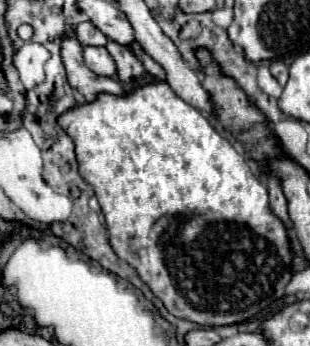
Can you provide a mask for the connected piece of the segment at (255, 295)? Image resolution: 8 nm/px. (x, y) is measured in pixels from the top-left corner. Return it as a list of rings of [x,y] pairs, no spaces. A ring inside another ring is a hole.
[[[149,82],[143,84],[141,88],[123,94],[123,96],[111,96],[111,94],[99,94],[97,100],[85,104],[85,106],[75,106],[67,110],[65,114],[59,116],[59,124],[65,128],[65,132],[73,138],[75,142],[75,154],[79,162],[79,172],[85,182],[89,182],[95,190],[95,196],[99,200],[99,206],[105,214],[105,224],[109,230],[109,244],[113,252],[131,264],[139,278],[153,290],[153,294],[165,304],[165,308],[183,320],[195,322],[205,328],[213,326],[227,326],[227,324],[239,324],[245,322],[253,316],[257,316],[261,310],[273,304],[273,300],[281,300],[285,296],[285,288],[293,278],[293,252],[291,252],[291,240],[287,234],[285,224],[271,212],[269,206],[269,192],[267,186],[261,184],[261,180],[253,174],[251,162],[245,158],[243,152],[239,152],[231,140],[221,136],[211,122],[193,106],[183,102],[167,82]]]

